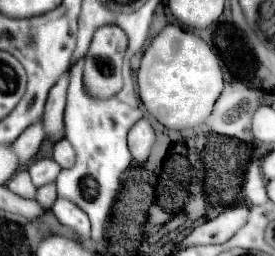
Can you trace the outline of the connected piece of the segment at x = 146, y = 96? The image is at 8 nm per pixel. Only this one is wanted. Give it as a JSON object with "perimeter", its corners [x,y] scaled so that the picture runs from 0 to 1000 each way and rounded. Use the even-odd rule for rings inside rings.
{"perimeter":[[[604,98],[524,199],[495,285],[502,363],[531,434],[596,496],[662,512],[735,488],[807,363],[807,277],[771,191],[705,129],[647,98]]]}

